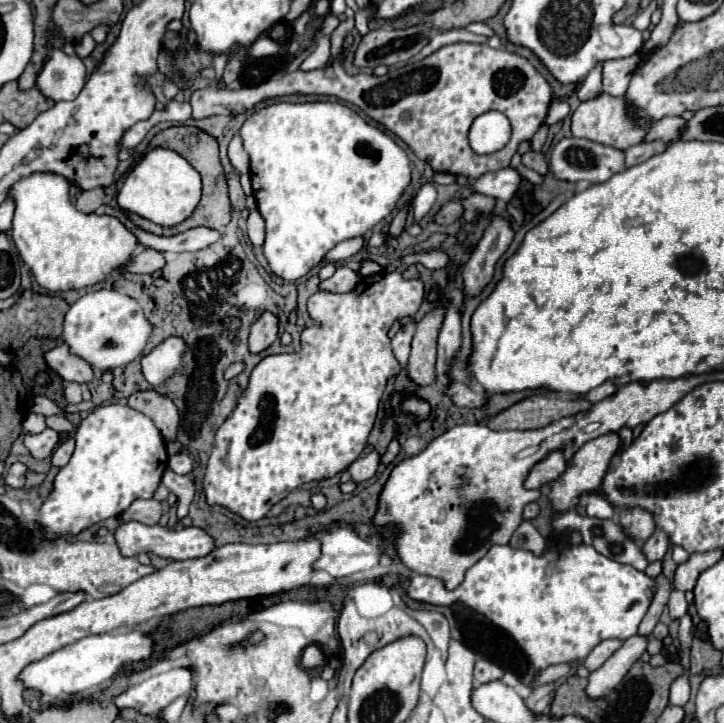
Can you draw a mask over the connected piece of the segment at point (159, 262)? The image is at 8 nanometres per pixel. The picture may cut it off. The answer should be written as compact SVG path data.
M141 249L133 255L133 261L125 267L131 273L155 273L165 265L165 257L157 249Z

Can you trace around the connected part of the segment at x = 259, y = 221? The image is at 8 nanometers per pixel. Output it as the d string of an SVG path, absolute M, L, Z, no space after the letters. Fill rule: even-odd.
M251 211L249 219L247 219L247 229L249 229L249 239L253 243L253 247L261 249L265 243L265 221L261 217L259 211Z

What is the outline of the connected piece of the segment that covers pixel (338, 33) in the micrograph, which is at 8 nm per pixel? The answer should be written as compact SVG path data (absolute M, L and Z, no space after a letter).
M347 19L347 21L343 21L343 23L331 33L331 59L341 51L343 39L345 39L345 35L347 35L351 29L353 29L353 21Z

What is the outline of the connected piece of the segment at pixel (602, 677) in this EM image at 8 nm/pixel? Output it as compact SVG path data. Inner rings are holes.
M629 637L597 671L593 671L587 679L585 693L589 699L603 699L609 695L617 683L627 675L631 665L641 657L641 653L647 649L645 637Z

